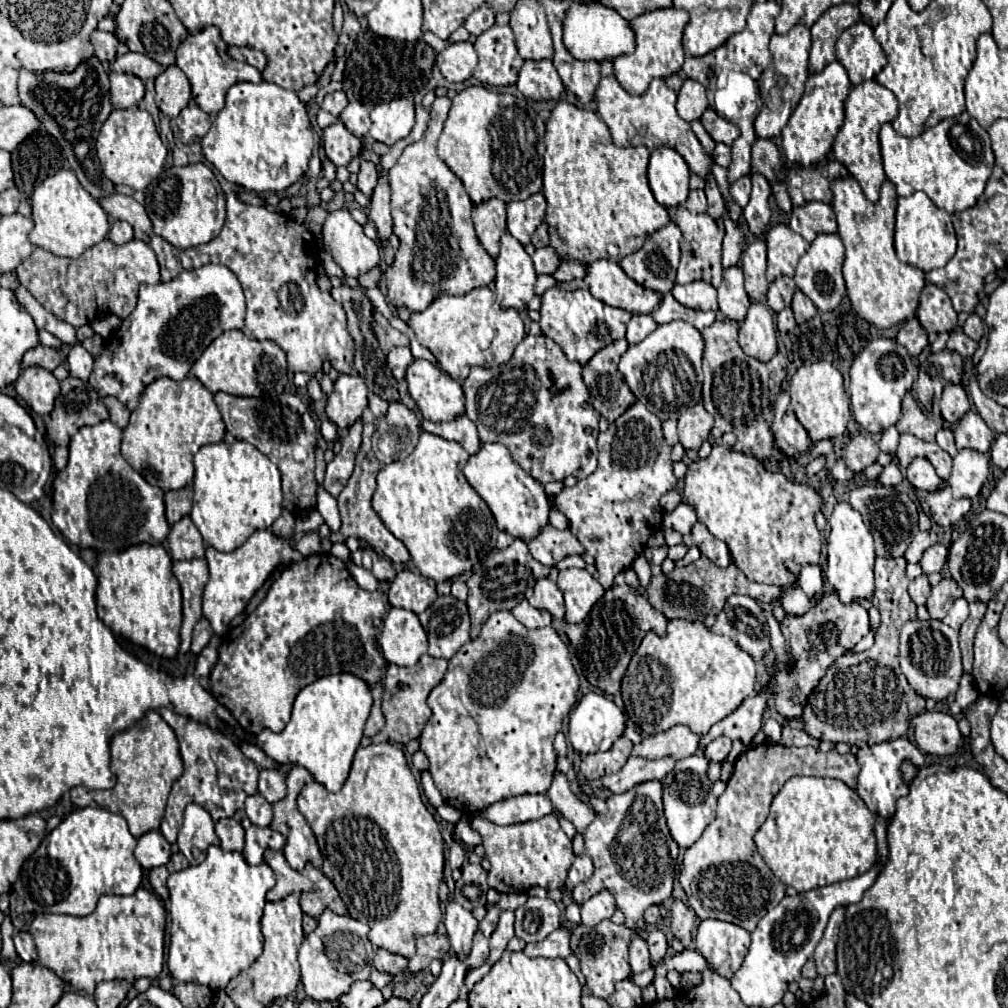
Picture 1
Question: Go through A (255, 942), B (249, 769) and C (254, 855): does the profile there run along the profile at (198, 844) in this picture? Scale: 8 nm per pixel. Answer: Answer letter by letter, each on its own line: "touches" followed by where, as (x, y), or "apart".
A: touches (209, 846)
B: touches (183, 814)
C: apart

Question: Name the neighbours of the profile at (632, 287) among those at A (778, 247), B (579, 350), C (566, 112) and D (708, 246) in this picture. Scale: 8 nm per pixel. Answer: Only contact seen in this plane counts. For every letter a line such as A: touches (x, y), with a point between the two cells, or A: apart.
A: apart
B: touches (608, 304)
C: touches (603, 259)
D: apart

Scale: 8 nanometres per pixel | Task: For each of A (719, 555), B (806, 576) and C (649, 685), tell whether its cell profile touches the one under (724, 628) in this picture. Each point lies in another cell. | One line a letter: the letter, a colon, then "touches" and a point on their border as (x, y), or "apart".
A: apart
B: apart
C: touches (735, 643)

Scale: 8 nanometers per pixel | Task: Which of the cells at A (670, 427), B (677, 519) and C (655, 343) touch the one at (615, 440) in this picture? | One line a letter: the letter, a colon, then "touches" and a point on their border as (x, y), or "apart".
A: touches (664, 437)
B: touches (661, 520)
C: touches (649, 410)

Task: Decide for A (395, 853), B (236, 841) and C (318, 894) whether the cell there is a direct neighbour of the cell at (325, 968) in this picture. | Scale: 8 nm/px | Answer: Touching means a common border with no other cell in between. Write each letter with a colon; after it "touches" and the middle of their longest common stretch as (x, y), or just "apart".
A: touches (368, 926)
B: apart
C: touches (332, 912)

